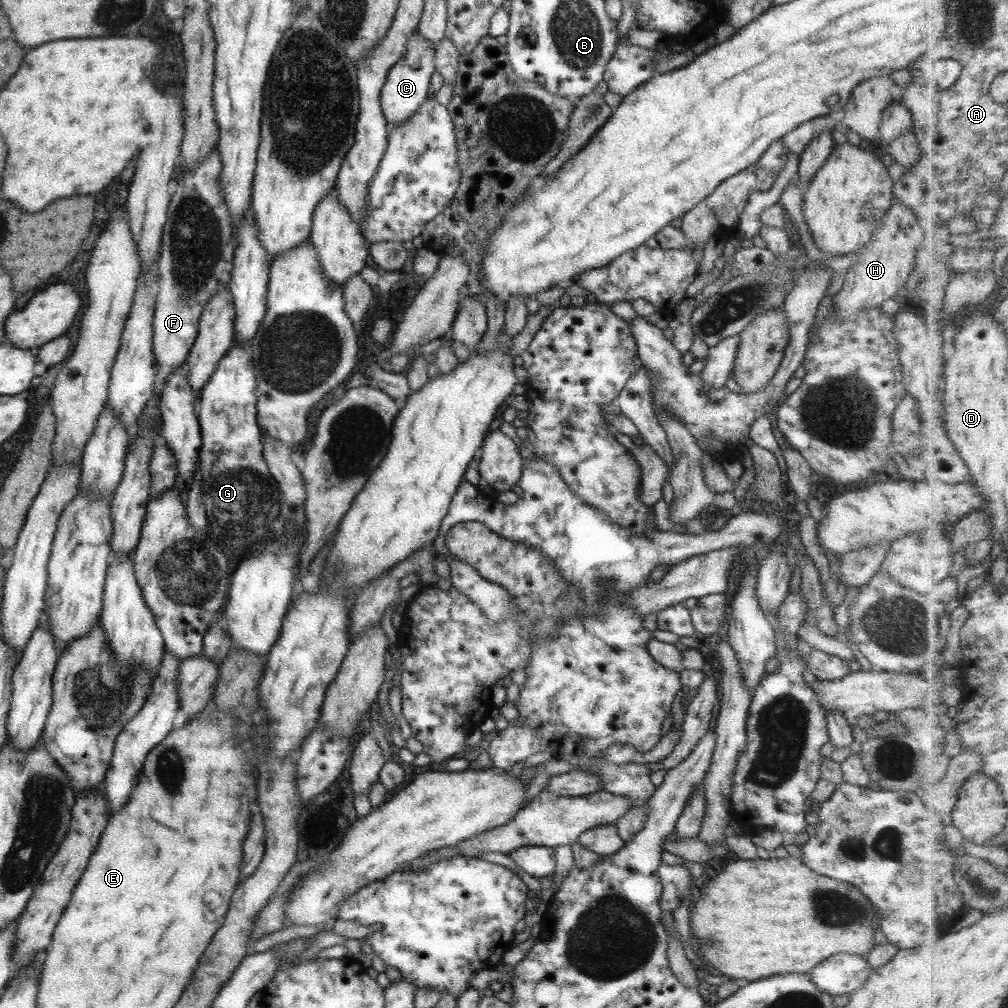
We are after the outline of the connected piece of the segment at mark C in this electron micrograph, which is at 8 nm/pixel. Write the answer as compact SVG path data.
M413 30L405 42L405 53L391 66L386 75L384 86L380 89L381 113L389 126L410 118L429 98L428 87L435 68L433 55L434 50L431 44L417 30Z

